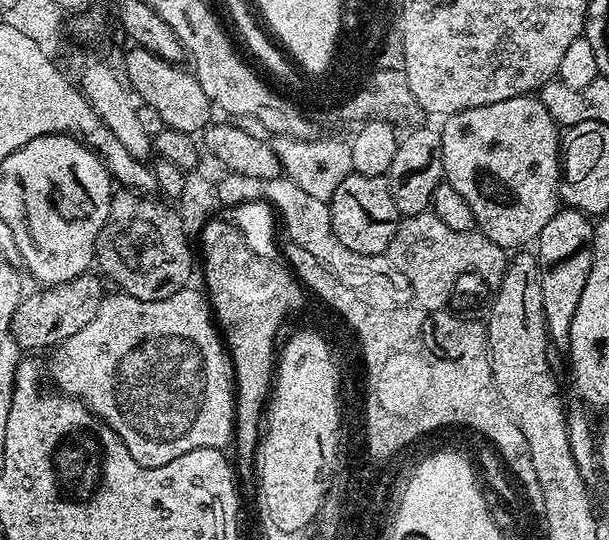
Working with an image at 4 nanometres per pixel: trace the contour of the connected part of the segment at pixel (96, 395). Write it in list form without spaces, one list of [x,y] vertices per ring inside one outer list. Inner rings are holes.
[[[186,287],[175,295],[158,301],[135,299],[120,291],[110,292],[99,303],[99,311],[96,312],[95,319],[91,319],[91,323],[87,323],[87,327],[83,327],[79,335],[71,335],[71,339],[62,341],[56,346],[53,355],[53,366],[50,369],[48,366],[47,373],[48,376],[49,373],[53,376],[53,381],[57,384],[54,386],[66,397],[83,402],[97,418],[106,421],[115,431],[115,435],[123,439],[127,451],[131,451],[131,459],[135,459],[135,463],[143,467],[163,467],[171,463],[171,459],[179,459],[179,455],[187,455],[187,451],[195,451],[199,447],[224,450],[225,444],[228,446],[233,440],[233,416],[237,406],[233,384],[233,363],[229,359],[224,340],[215,324],[214,314],[204,292],[196,293],[193,287]]]

